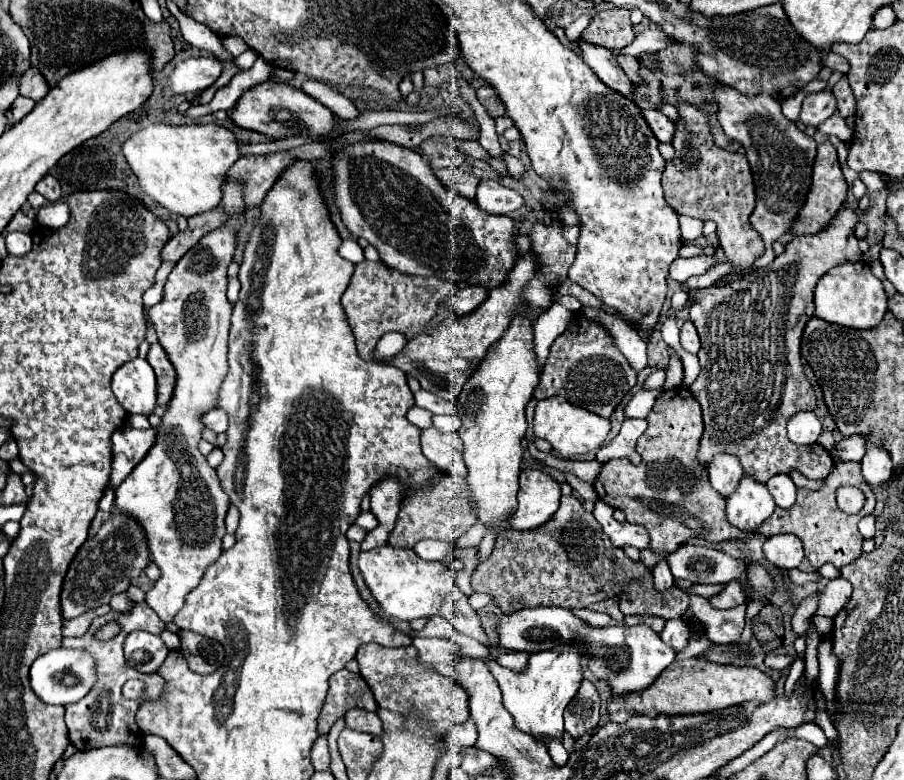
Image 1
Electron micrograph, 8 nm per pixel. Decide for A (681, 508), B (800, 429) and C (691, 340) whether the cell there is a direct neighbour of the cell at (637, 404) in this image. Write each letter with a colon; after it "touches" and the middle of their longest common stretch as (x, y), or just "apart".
A: touches (654, 403)
B: apart
C: apart

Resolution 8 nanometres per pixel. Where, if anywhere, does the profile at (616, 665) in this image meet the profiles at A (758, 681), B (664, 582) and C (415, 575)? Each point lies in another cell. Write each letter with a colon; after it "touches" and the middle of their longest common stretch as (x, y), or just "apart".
A: touches (648, 687)
B: apart
C: touches (520, 651)

